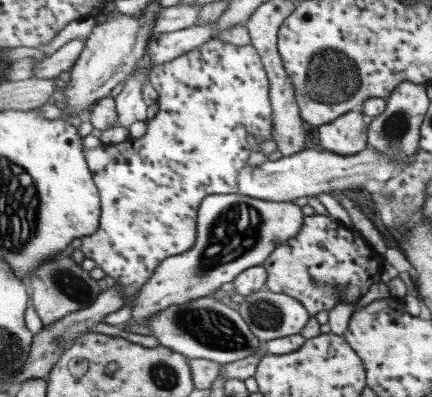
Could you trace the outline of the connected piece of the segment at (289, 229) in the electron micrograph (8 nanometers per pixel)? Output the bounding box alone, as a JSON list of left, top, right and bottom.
[128,194,305,326]

